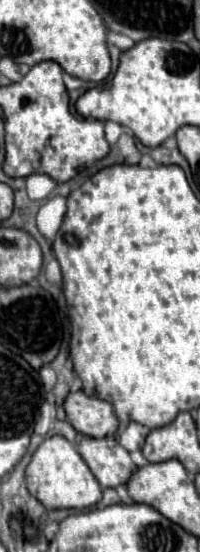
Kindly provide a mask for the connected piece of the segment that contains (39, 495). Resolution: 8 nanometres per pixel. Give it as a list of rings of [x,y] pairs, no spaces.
[[[61,435],[47,437],[33,453],[27,471],[27,489],[45,509],[85,509],[101,501],[101,485],[79,455],[77,447]]]

